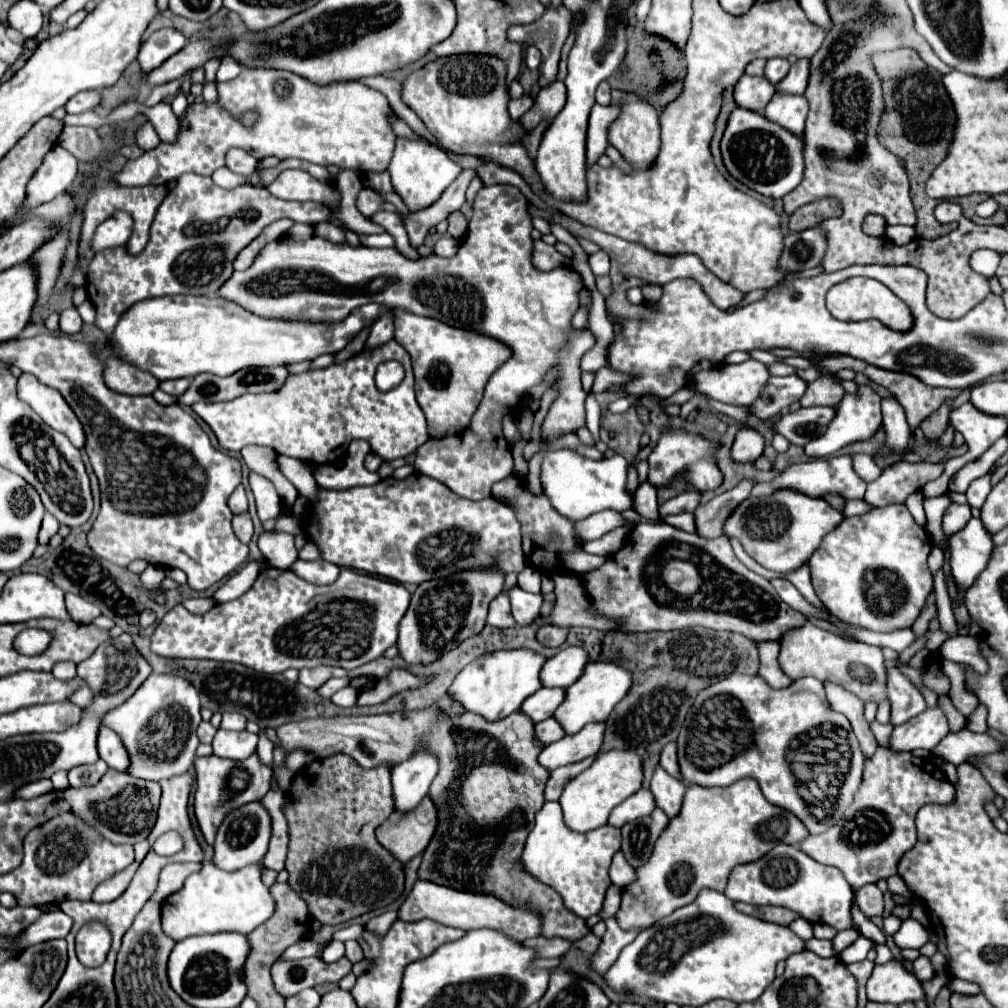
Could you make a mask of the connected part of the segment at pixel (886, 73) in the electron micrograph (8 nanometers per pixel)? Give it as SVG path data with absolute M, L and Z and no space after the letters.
M897 49L897 51L889 51L889 53L875 53L873 55L873 63L877 69L877 75L883 81L883 97L885 97L885 111L883 111L883 119L879 125L879 141L891 151L895 153L907 173L909 173L909 181L911 181L911 199L917 211L917 237L921 239L937 239L943 237L945 233L951 233L953 229L957 229L957 223L939 223L935 219L935 215L931 213L933 205L931 205L931 197L927 197L925 193L925 181L929 179L929 175L933 173L933 169L945 159L945 153L949 151L951 139L953 139L953 125L957 121L955 113L953 113L953 103L949 101L949 95L945 93L945 87L941 85L941 73L935 71L933 67L929 67L913 49Z

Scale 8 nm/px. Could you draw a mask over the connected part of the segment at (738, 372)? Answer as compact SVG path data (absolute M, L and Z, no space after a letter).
M749 359L739 365L721 365L701 371L687 387L721 403L751 405L769 377L771 375L763 363Z

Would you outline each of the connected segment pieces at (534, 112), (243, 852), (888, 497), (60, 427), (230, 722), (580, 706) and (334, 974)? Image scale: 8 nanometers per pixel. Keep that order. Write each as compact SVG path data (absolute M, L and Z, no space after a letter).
M555 81L553 85L539 91L535 105L519 117L519 123L525 125L525 131L531 131L541 123L541 119L545 117L553 119L565 107L565 101L567 101L565 85L561 81Z
M259 801L241 805L241 809L233 809L233 813L229 813L229 817L225 817L225 821L219 825L219 831L213 843L213 849L215 849L213 863L225 871L237 871L237 869L243 869L245 865L259 863L267 853L269 839L271 839L269 811Z
M929 461L923 463L895 463L887 467L879 478L868 484L864 500L868 500L874 507L884 507L891 503L905 503L905 499L923 489L927 481L937 479L943 473L943 465L931 465Z
M33 375L19 377L19 397L51 427L63 433L77 449L85 447L85 431L63 395L39 383Z
M223 713L223 721L221 721L221 729L231 729L231 731L243 731L247 725L245 715L241 713Z
M589 663L585 667L585 673L571 685L567 687L567 697L561 703L561 707L555 711L555 719L561 721L563 729L567 735L575 735L577 731L581 731L587 723L593 721L605 721L609 717L609 713L613 711L613 707L625 697L625 693L629 693L631 689L631 673L615 663Z
M317 957L299 961L275 961L275 965L271 967L275 989L283 997L297 995L299 991L315 987L319 983L339 983L349 971L351 963L345 957L335 963L325 963Z

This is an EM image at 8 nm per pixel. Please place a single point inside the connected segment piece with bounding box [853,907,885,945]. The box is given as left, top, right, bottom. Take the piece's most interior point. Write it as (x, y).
(873, 933)

